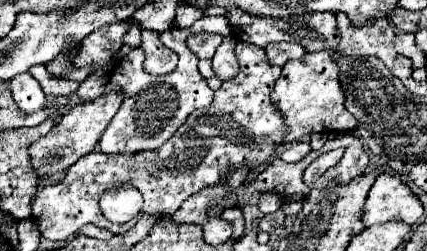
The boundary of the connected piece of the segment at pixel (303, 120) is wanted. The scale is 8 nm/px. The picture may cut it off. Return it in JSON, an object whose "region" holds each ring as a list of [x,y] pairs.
{"region":[[[312,52],[300,60],[290,60],[284,64],[280,78],[272,90],[272,104],[284,114],[286,134],[282,144],[296,142],[308,134],[330,134],[330,132],[350,132],[356,128],[356,118],[344,108],[344,90],[338,80],[338,66],[330,52]]]}

